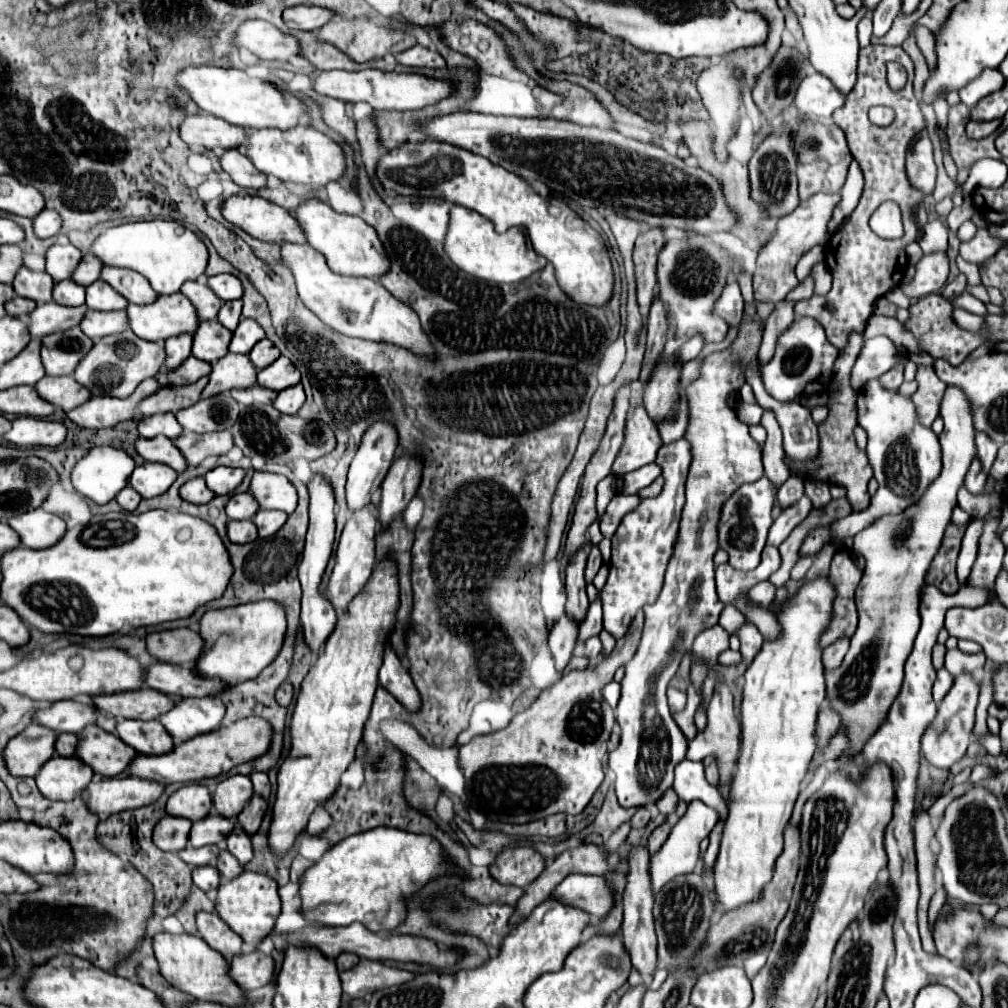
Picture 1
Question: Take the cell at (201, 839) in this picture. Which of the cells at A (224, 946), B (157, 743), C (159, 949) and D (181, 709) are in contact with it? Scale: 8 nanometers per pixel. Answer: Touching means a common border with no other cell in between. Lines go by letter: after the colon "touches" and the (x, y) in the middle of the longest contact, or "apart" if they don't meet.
A: apart
B: apart
C: apart
D: apart

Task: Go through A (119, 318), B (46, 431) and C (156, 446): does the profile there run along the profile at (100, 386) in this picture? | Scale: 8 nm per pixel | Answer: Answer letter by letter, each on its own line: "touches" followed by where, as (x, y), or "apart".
A: touches (110, 334)
B: apart
C: apart

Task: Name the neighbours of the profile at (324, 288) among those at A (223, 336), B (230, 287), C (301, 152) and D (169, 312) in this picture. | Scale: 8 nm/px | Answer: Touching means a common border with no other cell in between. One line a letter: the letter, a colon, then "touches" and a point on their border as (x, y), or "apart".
A: apart
B: apart
C: apart
D: apart

